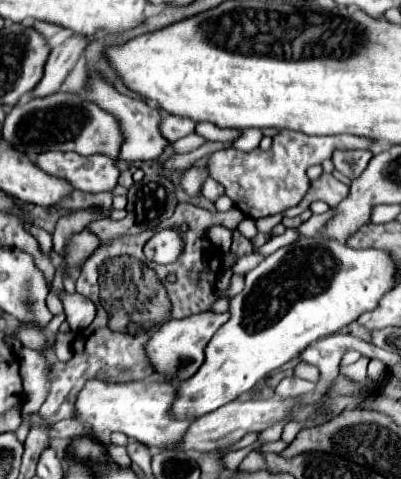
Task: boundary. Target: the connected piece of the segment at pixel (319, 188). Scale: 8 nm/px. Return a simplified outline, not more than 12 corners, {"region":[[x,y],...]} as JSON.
{"region":[[322,173],[310,183],[306,199],[286,209],[284,217],[304,213],[312,201],[330,207],[346,199],[348,185]]}

